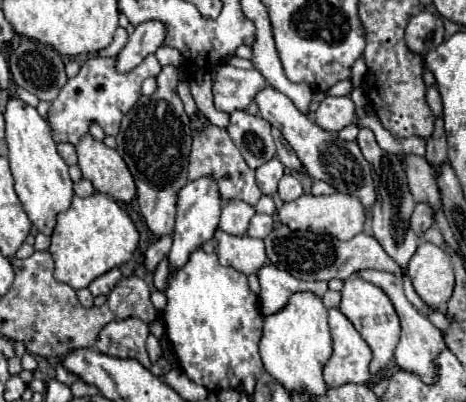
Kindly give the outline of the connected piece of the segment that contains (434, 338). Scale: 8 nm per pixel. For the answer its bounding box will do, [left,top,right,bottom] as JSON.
[358,270,446,384]

